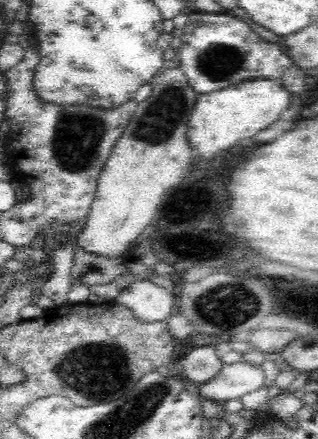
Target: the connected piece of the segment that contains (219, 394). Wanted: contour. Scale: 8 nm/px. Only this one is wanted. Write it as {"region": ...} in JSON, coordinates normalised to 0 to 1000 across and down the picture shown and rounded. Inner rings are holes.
{"region":[[[774,825],[704,831],[667,866],[626,877],[629,904],[686,918],[726,909],[755,909],[780,895],[830,882],[833,850],[824,836],[805,836]]]}

